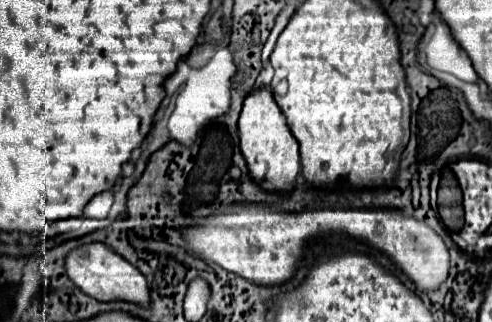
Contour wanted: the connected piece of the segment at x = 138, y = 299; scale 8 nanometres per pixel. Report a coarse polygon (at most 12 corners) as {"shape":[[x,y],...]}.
{"shape":[[93,241],[65,257],[69,279],[99,301],[149,305],[139,269]]}

